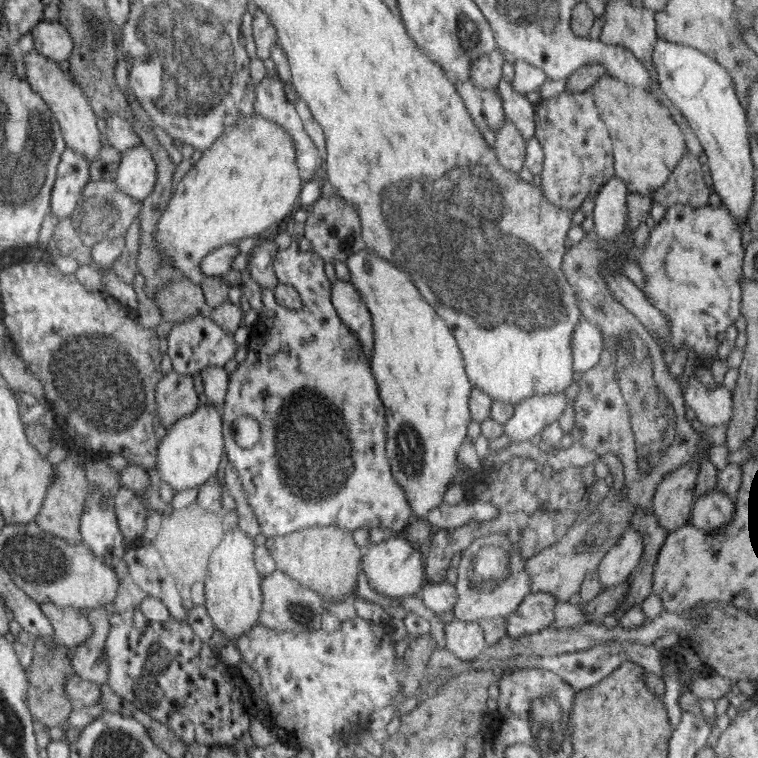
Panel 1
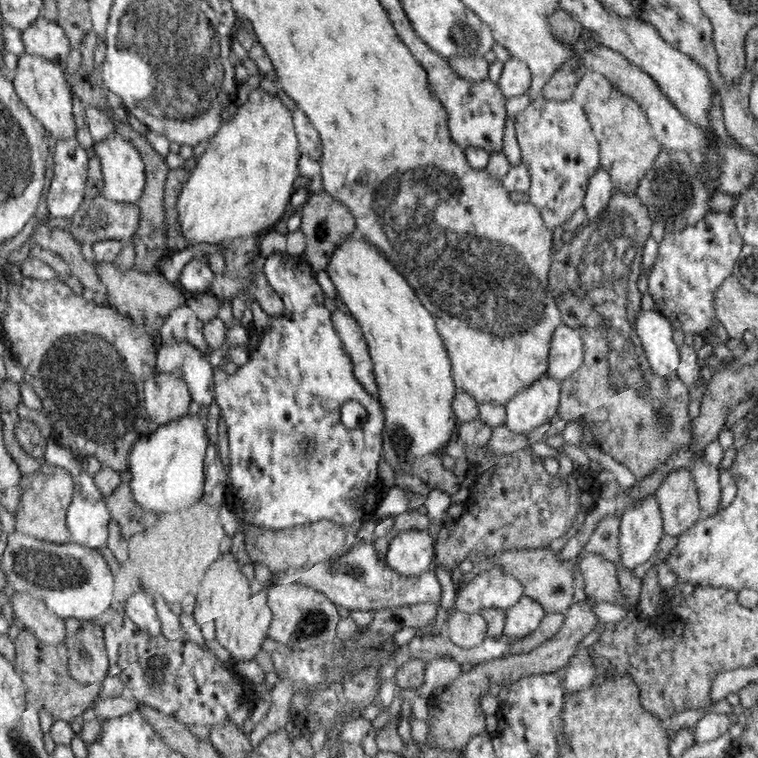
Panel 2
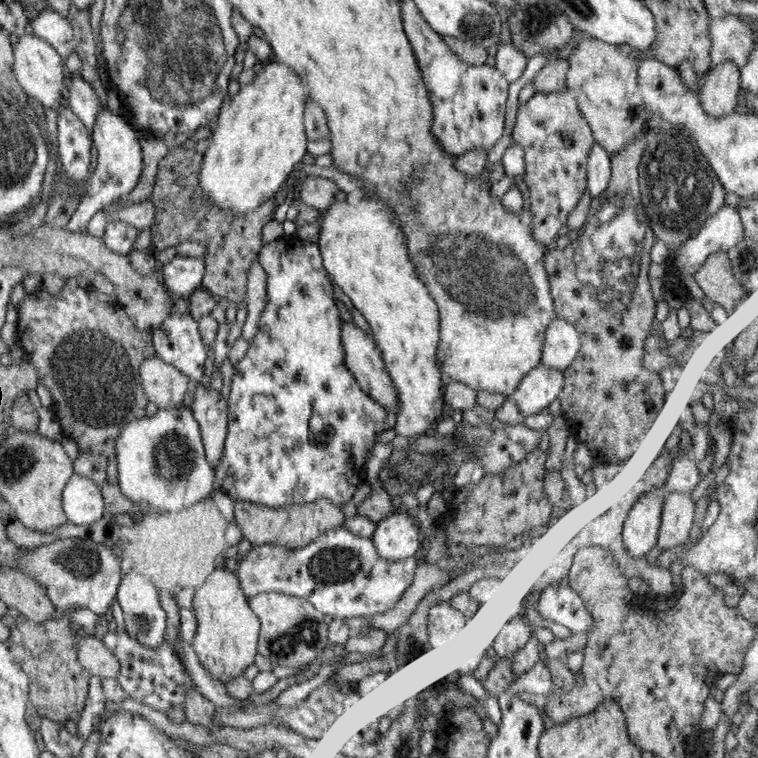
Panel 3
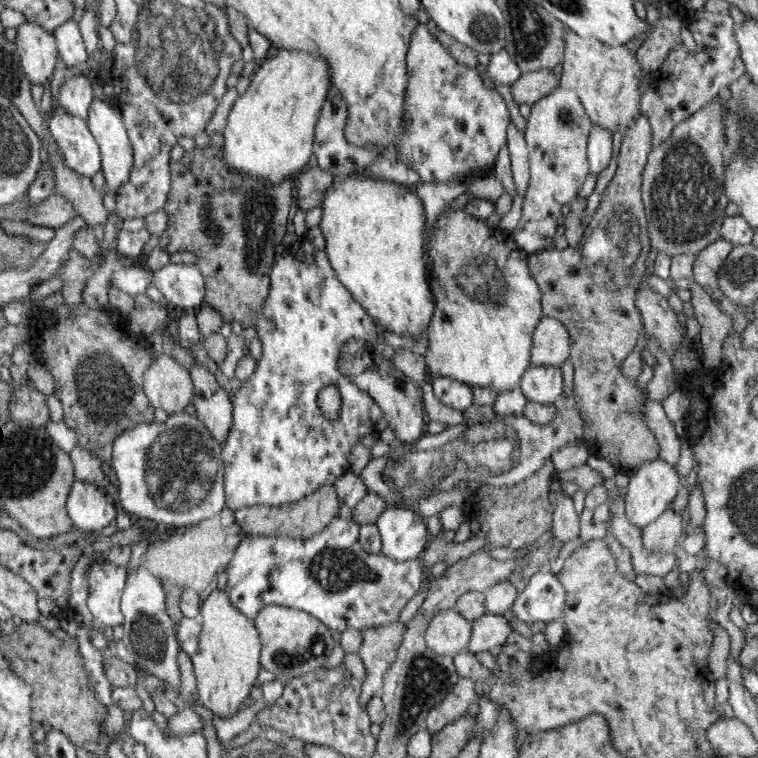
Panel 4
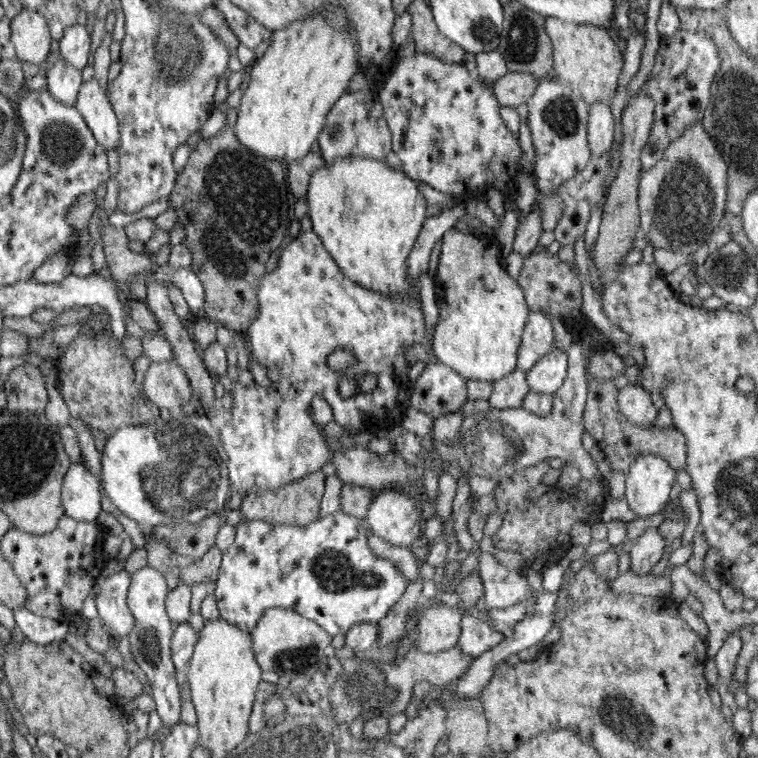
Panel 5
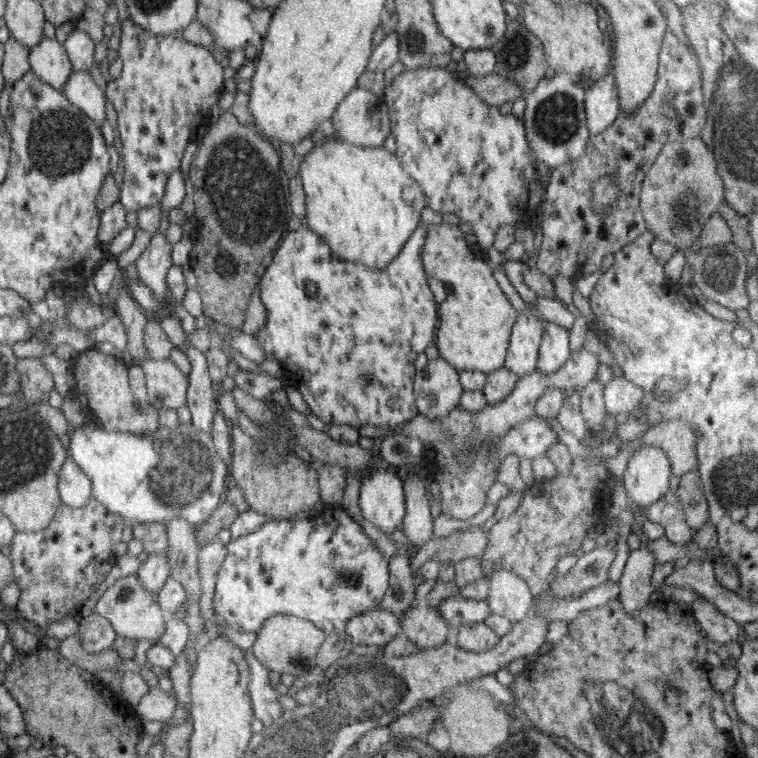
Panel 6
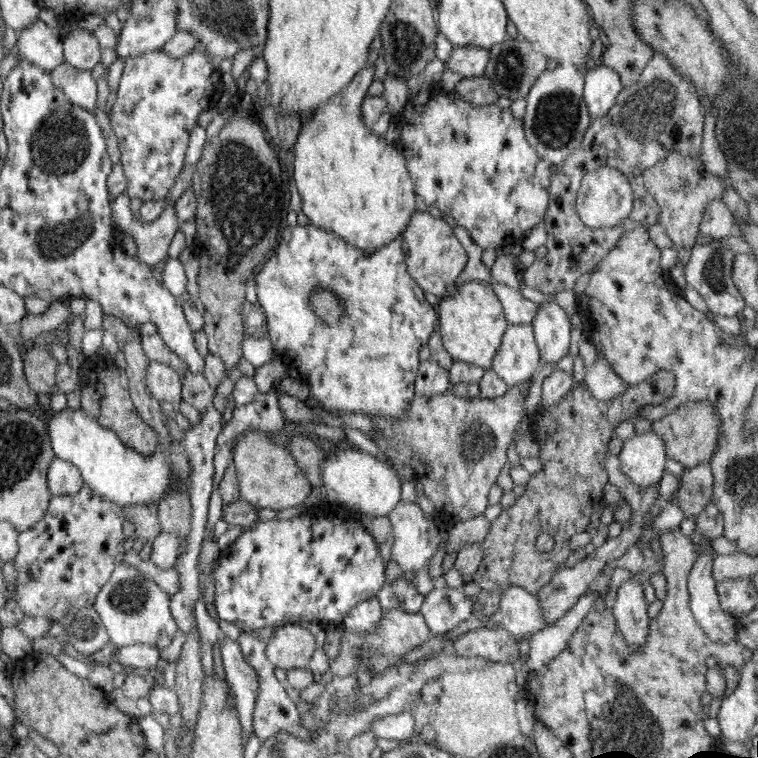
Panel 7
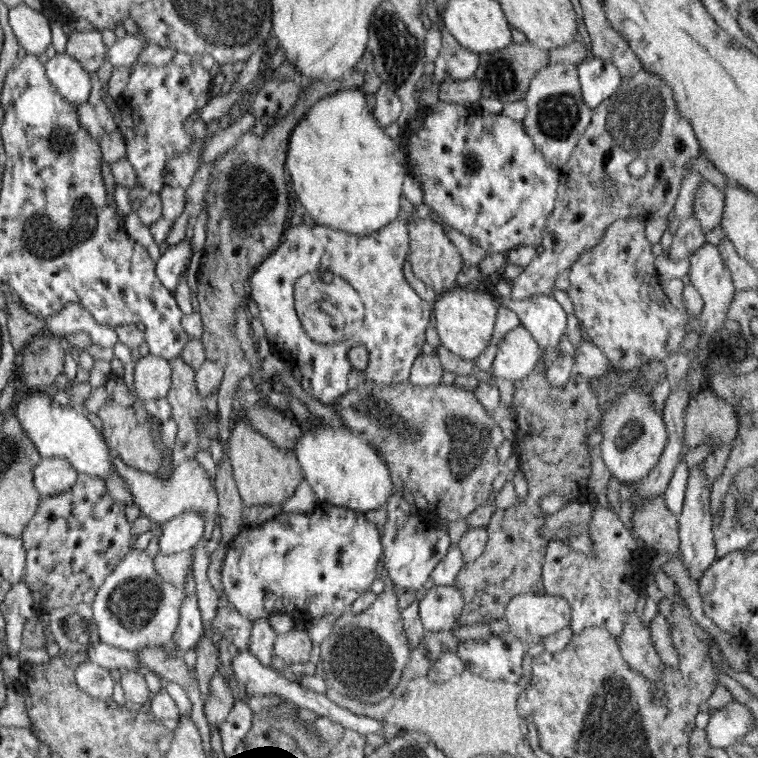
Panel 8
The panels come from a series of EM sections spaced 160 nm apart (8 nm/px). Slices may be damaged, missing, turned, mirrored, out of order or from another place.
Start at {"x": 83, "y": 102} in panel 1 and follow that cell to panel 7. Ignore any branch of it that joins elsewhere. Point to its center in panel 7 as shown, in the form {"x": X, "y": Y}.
{"x": 18, "y": 8}

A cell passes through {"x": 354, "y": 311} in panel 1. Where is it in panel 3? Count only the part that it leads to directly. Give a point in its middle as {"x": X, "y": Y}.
{"x": 363, "y": 359}

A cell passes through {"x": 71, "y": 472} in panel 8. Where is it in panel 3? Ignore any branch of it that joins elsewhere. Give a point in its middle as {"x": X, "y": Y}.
{"x": 84, "y": 503}

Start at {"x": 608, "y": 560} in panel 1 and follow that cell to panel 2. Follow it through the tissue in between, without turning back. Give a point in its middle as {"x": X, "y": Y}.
{"x": 641, "y": 529}

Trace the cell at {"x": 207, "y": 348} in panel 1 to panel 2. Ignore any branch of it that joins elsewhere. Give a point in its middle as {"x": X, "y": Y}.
{"x": 184, "y": 324}

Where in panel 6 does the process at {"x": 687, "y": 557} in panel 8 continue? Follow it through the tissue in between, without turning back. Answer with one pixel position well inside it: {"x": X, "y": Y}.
{"x": 720, "y": 628}

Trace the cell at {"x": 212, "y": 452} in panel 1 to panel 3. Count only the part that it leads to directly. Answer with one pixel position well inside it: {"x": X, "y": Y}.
{"x": 162, "y": 459}

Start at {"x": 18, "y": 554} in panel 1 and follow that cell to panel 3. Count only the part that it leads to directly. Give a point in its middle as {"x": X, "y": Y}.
{"x": 74, "y": 573}

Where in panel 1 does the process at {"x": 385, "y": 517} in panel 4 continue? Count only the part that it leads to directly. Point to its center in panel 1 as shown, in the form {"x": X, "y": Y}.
{"x": 394, "y": 567}

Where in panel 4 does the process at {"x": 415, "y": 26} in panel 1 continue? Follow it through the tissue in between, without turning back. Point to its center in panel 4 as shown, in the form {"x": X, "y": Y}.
{"x": 464, "y": 10}

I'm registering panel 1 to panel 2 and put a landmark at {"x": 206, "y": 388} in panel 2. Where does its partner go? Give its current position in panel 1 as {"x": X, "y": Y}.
{"x": 214, "y": 384}

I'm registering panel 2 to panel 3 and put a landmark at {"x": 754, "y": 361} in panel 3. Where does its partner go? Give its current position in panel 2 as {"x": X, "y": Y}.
{"x": 756, "y": 352}

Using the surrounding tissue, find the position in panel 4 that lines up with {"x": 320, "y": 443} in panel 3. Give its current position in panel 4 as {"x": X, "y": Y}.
{"x": 327, "y": 450}

